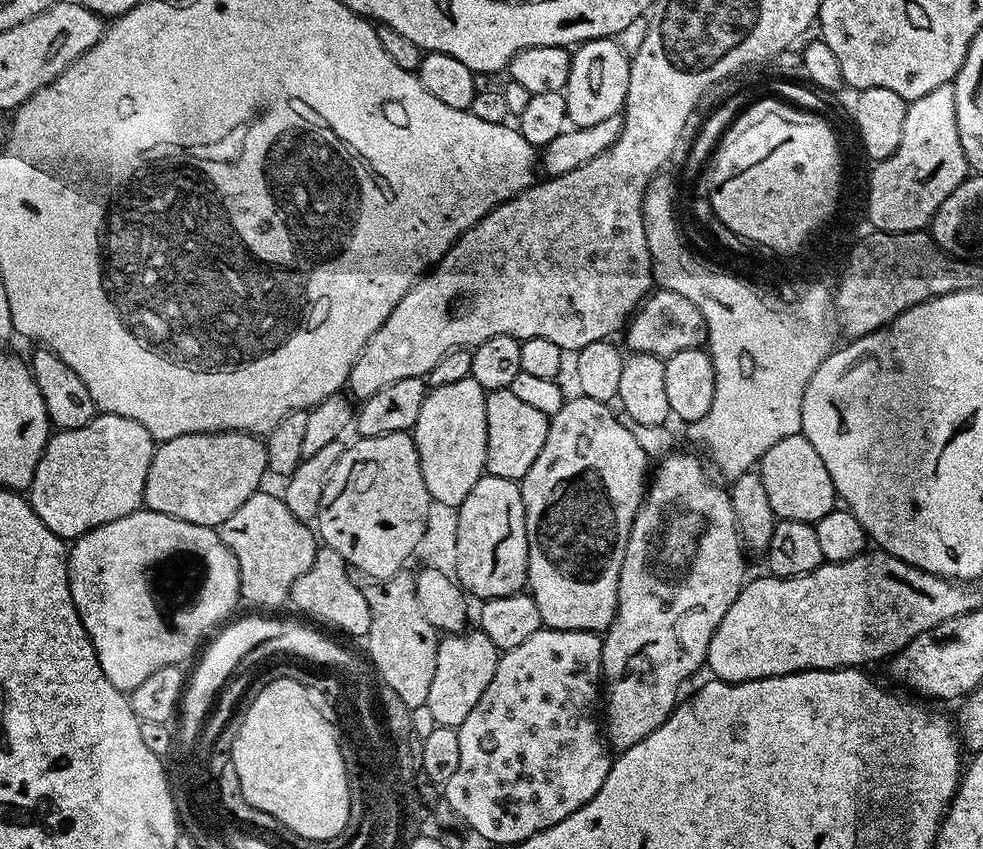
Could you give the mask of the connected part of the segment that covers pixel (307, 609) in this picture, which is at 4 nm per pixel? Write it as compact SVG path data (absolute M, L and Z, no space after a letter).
M321 547L317 551L314 562L298 582L294 582L290 597L291 607L305 612L312 620L320 624L329 624L332 628L341 628L352 636L367 637L370 626L370 610L366 606L366 598L362 594L360 584L352 581L350 566L334 550Z

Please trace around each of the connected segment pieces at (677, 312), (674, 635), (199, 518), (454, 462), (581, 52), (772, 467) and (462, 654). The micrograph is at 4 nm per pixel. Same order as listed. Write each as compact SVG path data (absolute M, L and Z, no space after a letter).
M660 288L648 293L643 304L632 313L627 325L628 344L633 353L645 352L651 356L667 358L678 350L699 348L708 339L708 327L694 302L674 294L674 290Z
M673 451L671 454L663 457L657 464L660 465L657 468L655 465L654 475L651 477L650 483L646 488L644 502L640 505L638 514L634 518L632 529L630 530L630 538L626 542L626 554L622 558L622 574L618 582L616 618L602 636L604 642L602 646L602 666L604 667L602 673L602 692L606 697L603 701L602 708L603 711L608 711L608 720L606 716L606 740L617 753L624 752L630 746L642 742L642 738L646 738L651 732L658 730L658 726L662 726L662 722L668 720L669 714L675 710L678 703L678 697L681 695L681 693L679 694L680 687L683 686L684 679L691 672L696 672L699 668L703 669L705 667L708 659L710 638L714 634L714 630L722 622L722 618L726 618L726 610L730 610L734 598L738 598L738 594L746 583L746 575L744 576L744 556L746 557L746 554L739 535L708 536L708 524L710 527L716 528L719 526L720 520L725 519L727 521L729 519L730 512L725 507L728 504L728 492L725 489L708 488L712 482L706 476L701 462L688 452Z
M195 432L194 434L182 434L178 438L170 438L155 445L152 461L150 462L150 474L146 474L143 507L149 512L166 514L170 518L178 518L182 522L194 522L198 526L219 529L220 524L226 522L226 518L230 518L230 514L234 514L234 510L238 510L238 506L242 506L242 502L246 502L246 498L250 498L256 492L261 491L263 484L260 483L263 482L267 472L268 463L266 462L264 440L259 435L250 432Z
M469 375L461 381L433 387L422 402L414 439L426 490L437 505L459 509L466 494L470 494L472 487L485 475L488 445L485 395L484 388Z
M615 39L586 40L572 52L568 86L564 89L569 125L585 128L605 118L620 116L630 82L630 56Z
M803 435L774 442L774 446L770 446L770 450L766 450L761 458L758 471L774 514L780 520L815 522L837 507L836 487L830 482L830 474L826 474L826 466L822 458L818 458L818 450L814 450Z
M465 630L459 635L445 635L436 646L436 665L434 666L434 682L430 682L428 695L428 709L434 714L434 722L442 728L459 729L462 722L466 722L466 714L478 706L478 698L486 694L486 686L490 686L490 678L494 678L494 670L498 666L501 653L486 638L486 634L479 630Z

